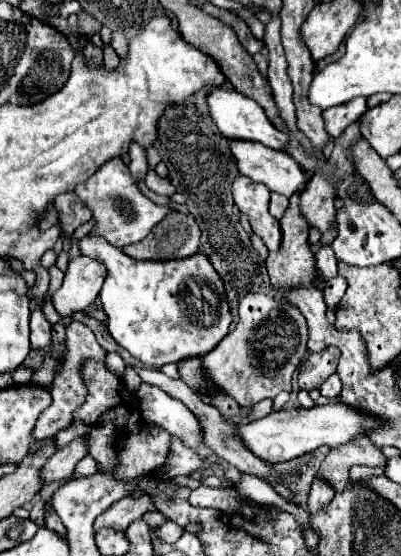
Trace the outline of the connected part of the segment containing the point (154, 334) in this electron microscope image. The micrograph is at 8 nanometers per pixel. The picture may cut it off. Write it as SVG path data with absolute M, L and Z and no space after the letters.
M91 235L79 241L79 249L83 255L95 255L107 265L109 273L99 293L103 309L109 317L107 329L111 337L143 365L161 369L161 365L179 363L191 357L205 357L217 347L221 337L229 333L231 315L227 315L227 311L217 321L213 321L213 317L205 319L199 303L191 299L189 279L195 279L197 283L213 283L209 287L215 293L223 293L219 289L223 281L219 281L221 277L211 267L211 261L205 253L197 253L187 259L171 259L167 263L135 261L121 249L109 245L103 237Z

